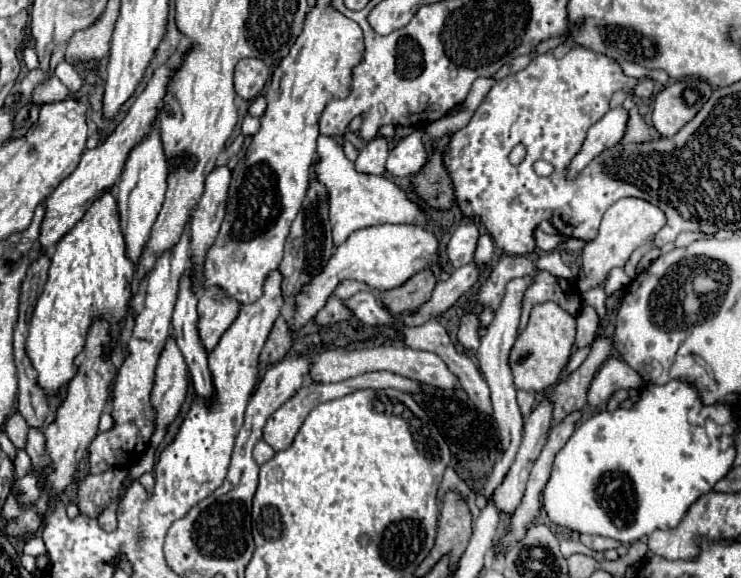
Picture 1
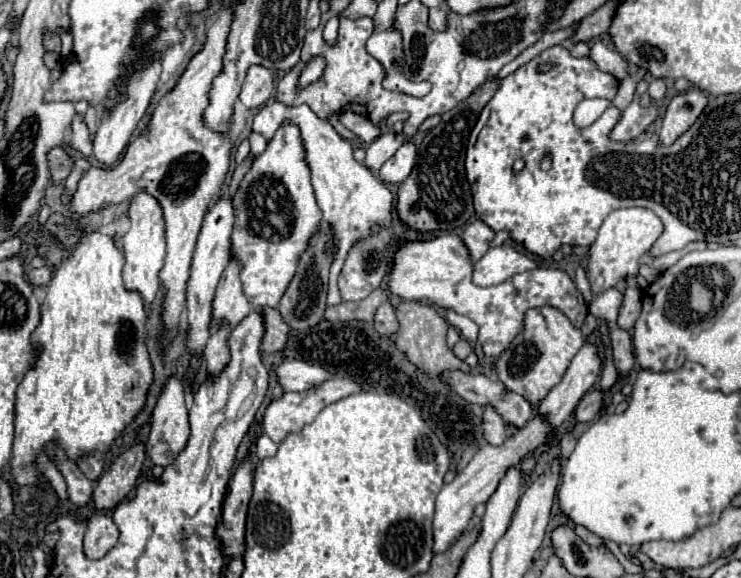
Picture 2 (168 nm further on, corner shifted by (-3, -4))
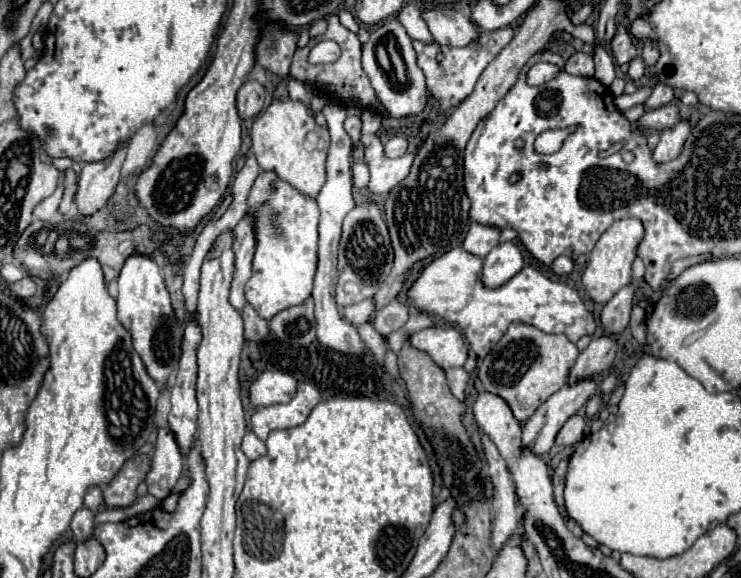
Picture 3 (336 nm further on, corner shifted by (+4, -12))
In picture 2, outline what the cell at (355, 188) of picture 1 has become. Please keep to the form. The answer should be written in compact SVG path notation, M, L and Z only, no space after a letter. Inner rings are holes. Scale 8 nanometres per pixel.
M277 100L265 104L253 120L253 132L271 140L273 132L277 132L277 128L281 128L283 124L299 126L303 148L305 148L305 162L311 170L311 186L313 186L317 204L323 210L325 220L329 224L333 224L333 228L335 228L339 250L337 250L335 262L331 266L329 296L327 296L327 306L335 306L335 304L343 302L339 296L339 288L337 288L337 276L343 268L343 260L345 260L349 248L359 238L367 238L373 224L379 224L379 226L389 224L393 196L387 190L387 186L379 178L375 178L365 164L359 164L353 158L351 144L345 138L341 138L327 120L321 120L307 104L287 106Z

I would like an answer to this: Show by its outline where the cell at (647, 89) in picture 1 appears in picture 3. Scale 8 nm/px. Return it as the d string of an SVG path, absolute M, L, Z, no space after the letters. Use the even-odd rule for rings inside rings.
M656 84L650 98L646 100L646 108L660 108L670 104L670 100L674 98L674 90L666 84Z

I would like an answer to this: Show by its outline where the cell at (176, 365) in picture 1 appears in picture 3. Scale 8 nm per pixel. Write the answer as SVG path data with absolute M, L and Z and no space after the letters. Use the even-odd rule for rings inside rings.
M160 428L150 460L150 472L146 476L148 492L158 500L166 498L184 470L184 456L170 428Z

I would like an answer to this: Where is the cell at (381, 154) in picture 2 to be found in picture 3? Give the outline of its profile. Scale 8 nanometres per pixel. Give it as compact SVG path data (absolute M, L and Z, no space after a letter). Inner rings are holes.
M402 134L392 136L392 138L386 140L386 144L384 144L384 154L386 154L388 158L398 158L398 156L402 156L406 150L408 150L408 140L406 140L406 136L402 136Z

